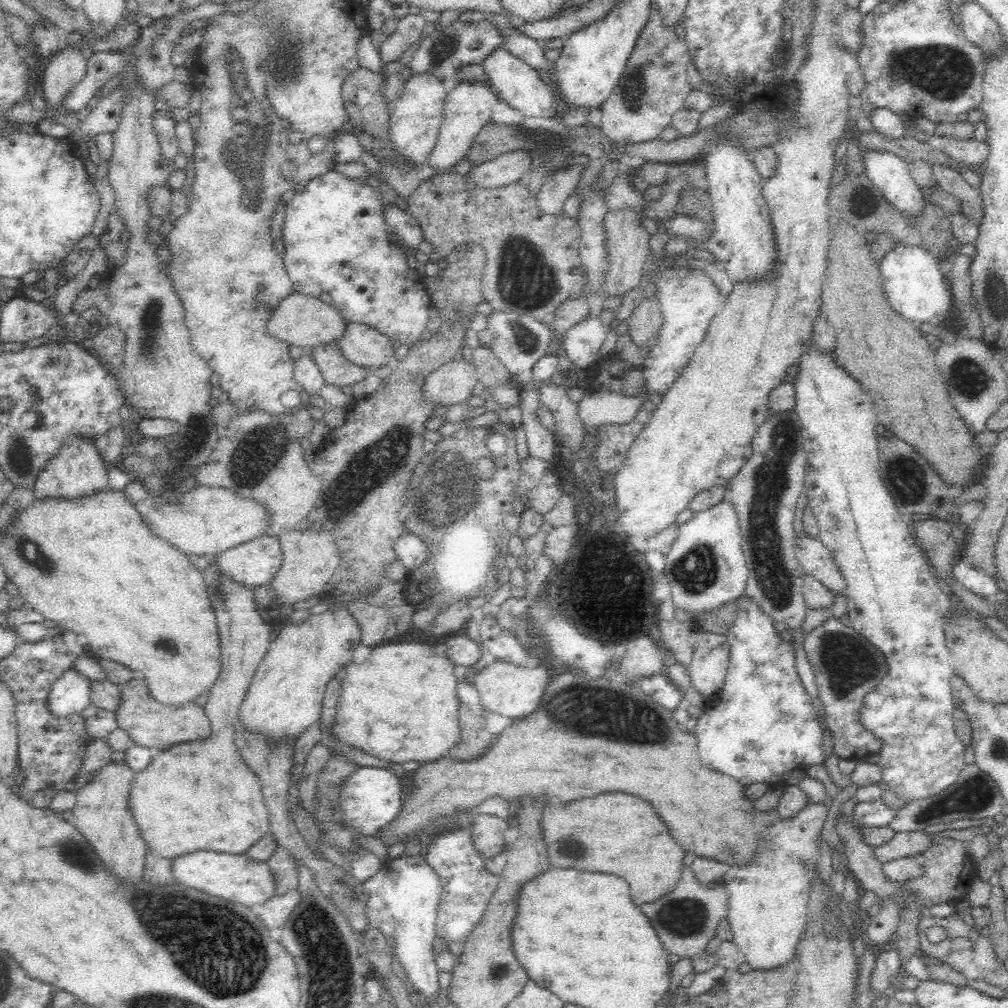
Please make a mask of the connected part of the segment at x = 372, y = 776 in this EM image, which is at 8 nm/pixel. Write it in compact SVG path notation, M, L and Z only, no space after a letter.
M359 766L354 774L350 774L348 782L342 786L340 803L344 821L359 828L364 835L375 836L384 826L390 824L398 812L402 810L402 784L400 777L384 767Z

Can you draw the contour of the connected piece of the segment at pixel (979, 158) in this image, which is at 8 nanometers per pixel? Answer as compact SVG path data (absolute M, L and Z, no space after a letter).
M936 135L929 138L927 148L933 148L949 156L954 163L964 166L974 166L978 162L985 162L988 156L987 142L972 139L956 139L950 137L938 137Z

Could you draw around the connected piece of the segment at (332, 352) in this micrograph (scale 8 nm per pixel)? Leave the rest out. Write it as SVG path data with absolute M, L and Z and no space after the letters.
M337 342L322 343L310 348L326 383L340 387L354 385L372 371L367 366L350 362Z

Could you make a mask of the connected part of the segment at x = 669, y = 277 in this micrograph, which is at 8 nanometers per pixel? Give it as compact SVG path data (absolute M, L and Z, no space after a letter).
M674 268L654 271L652 280L656 284L656 293L660 297L660 309L664 313L664 324L655 337L656 343L649 347L644 355L645 362L640 364L644 384L636 392L636 396L646 400L650 394L665 393L672 386L673 380L685 367L689 356L696 350L706 334L710 319L717 313L718 304L724 304L724 296L718 294L714 282L704 271L685 270L684 274L676 274Z

